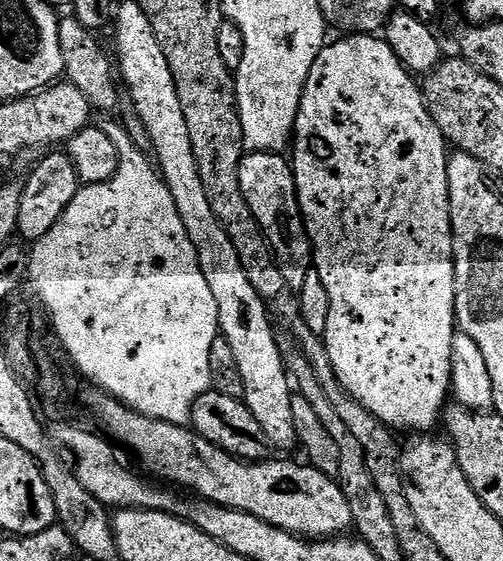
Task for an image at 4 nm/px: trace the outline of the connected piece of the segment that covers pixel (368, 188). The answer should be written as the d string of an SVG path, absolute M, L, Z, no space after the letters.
M345 34L337 39L341 40L335 41L334 44L333 41L326 43L311 66L311 74L307 74L307 82L303 90L303 98L299 106L297 121L293 127L293 138L291 141L293 177L295 178L295 186L297 187L299 206L301 207L303 218L305 219L305 229L307 230L309 241L313 247L313 267L319 274L319 278L323 278L323 287L326 288L327 294L331 298L331 314L327 314L327 330L323 337L325 349L331 358L331 366L335 370L338 382L351 394L351 398L355 398L363 406L367 406L367 410L371 410L371 414L375 414L375 418L379 418L385 424L389 425L390 429L398 430L397 428L410 428L410 430L413 431L410 433L425 434L433 430L429 428L435 427L436 424L438 427L439 417L446 407L445 399L450 399L451 385L453 382L451 378L451 342L453 341L453 333L455 331L455 317L453 314L455 310L455 266L453 265L453 227L451 226L451 218L449 217L449 187L447 186L447 166L449 165L451 152L447 147L445 135L439 130L439 126L435 126L435 118L431 118L431 114L427 110L422 85L418 83L418 81L417 84L413 81L416 79L411 75L409 69L401 63L401 60L395 54L395 50L391 50L391 46L388 42L377 34Z

